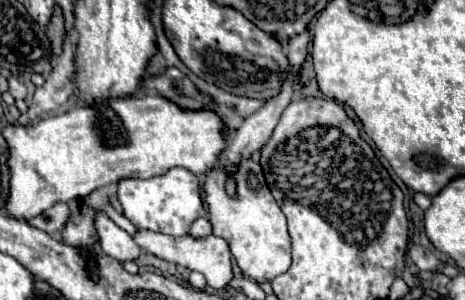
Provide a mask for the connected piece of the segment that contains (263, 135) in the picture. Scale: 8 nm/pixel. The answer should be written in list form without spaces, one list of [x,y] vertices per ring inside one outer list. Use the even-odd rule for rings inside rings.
[[[288,75],[286,81],[284,81],[284,85],[282,85],[282,93],[280,93],[278,97],[274,97],[274,99],[268,99],[262,109],[258,109],[258,111],[252,113],[248,119],[244,119],[244,123],[242,123],[242,125],[236,129],[236,133],[232,135],[228,147],[226,147],[224,155],[222,155],[222,171],[228,175],[228,179],[226,179],[226,193],[228,193],[228,197],[236,197],[236,181],[234,181],[232,175],[238,171],[238,161],[250,159],[256,151],[262,149],[262,145],[266,145],[266,141],[270,139],[270,133],[274,131],[274,127],[276,127],[276,123],[278,123],[282,111],[284,111],[286,105],[292,101],[292,95],[294,95],[294,79],[296,79],[296,75]]]

